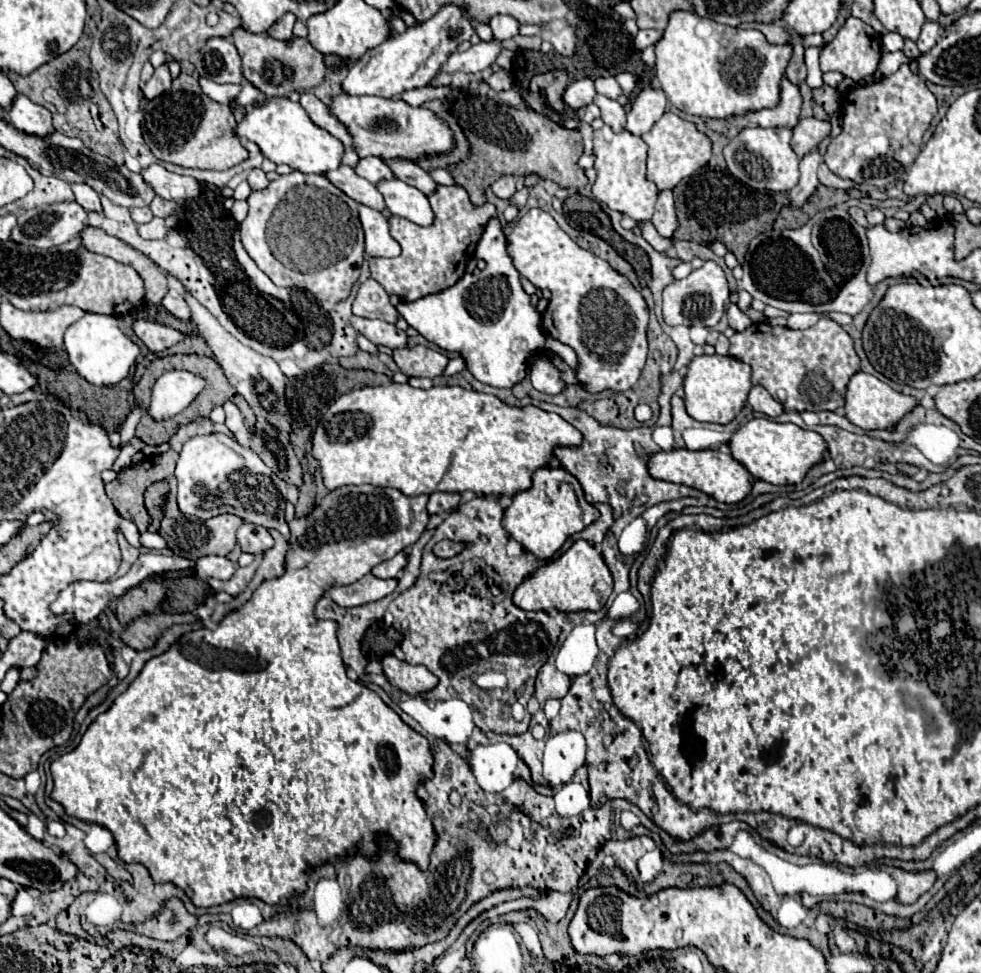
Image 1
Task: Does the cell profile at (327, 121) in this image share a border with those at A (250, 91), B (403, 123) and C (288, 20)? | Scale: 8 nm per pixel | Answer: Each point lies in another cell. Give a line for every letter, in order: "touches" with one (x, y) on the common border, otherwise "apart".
A: apart
B: touches (342, 124)
C: apart

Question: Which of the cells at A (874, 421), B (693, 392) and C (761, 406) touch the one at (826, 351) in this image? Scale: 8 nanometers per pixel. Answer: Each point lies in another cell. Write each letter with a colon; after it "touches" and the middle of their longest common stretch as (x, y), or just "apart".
A: touches (846, 388)
B: touches (744, 363)
C: touches (771, 395)

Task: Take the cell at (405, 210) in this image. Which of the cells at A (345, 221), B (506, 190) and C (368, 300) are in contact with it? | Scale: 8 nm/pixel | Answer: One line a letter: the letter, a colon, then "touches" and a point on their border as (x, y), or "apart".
A: apart
B: apart
C: apart

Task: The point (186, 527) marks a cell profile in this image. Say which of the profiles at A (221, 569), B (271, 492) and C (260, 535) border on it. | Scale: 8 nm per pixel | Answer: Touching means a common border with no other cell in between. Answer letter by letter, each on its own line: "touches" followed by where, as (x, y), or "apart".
A: touches (211, 554)
B: touches (208, 518)
C: touches (237, 531)

